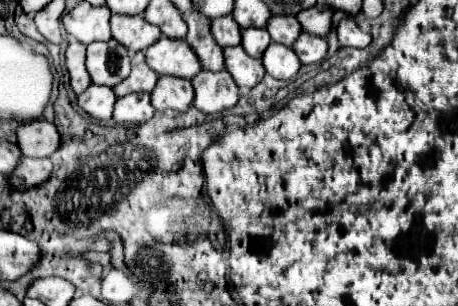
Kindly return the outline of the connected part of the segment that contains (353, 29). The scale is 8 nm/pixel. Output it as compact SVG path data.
M345 18L337 24L337 36L341 46L351 46L351 48L367 48L373 42L373 36L369 30L361 28L355 18Z

